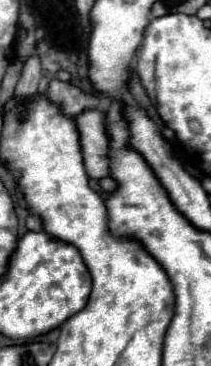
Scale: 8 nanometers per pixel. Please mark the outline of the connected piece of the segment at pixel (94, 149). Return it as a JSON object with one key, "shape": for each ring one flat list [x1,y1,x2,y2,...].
{"shape":[[97,109,85,111,75,117,75,123,81,135,81,149,89,177,109,177,109,135,105,113]]}

